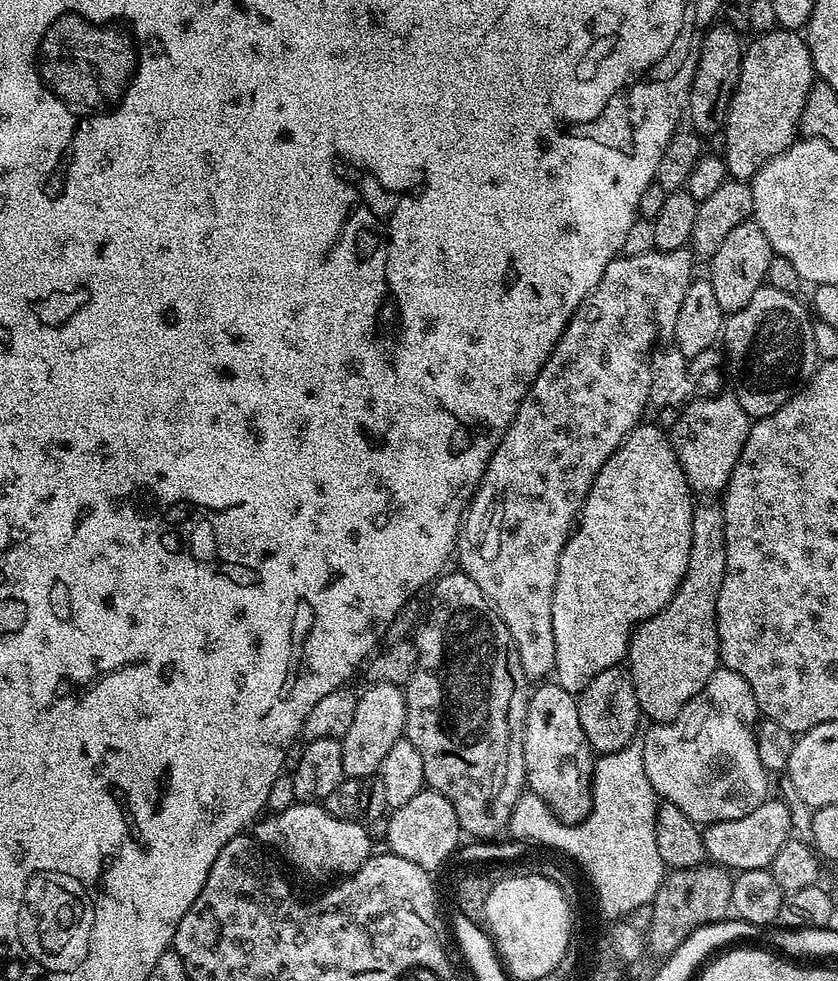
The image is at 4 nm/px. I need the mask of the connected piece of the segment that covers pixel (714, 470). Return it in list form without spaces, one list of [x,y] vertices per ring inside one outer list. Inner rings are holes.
[[[728,390],[714,396],[693,399],[680,414],[676,425],[670,428],[670,439],[688,484],[696,494],[723,493],[742,454],[742,446],[748,437],[750,417],[742,410],[736,395]]]

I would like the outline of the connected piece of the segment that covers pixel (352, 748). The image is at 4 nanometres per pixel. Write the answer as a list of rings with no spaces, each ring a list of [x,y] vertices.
[[[368,684],[365,689],[364,693],[361,691],[356,697],[356,705],[354,706],[354,723],[351,724],[350,730],[346,730],[343,740],[340,741],[340,745],[342,746],[342,766],[344,767],[345,777],[348,778],[363,778],[377,775],[382,766],[382,758],[386,758],[387,752],[390,751],[390,746],[394,746],[394,742],[398,742],[404,736],[404,723],[406,722],[404,688],[399,684]]]

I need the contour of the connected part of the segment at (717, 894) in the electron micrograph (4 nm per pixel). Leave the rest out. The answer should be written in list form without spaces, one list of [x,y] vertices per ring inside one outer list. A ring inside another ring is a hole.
[[[705,862],[693,868],[673,868],[664,877],[664,881],[658,886],[658,894],[651,904],[654,910],[654,918],[646,933],[646,944],[659,958],[667,958],[672,955],[694,930],[705,928],[707,924],[723,921],[729,915],[732,903],[732,882],[734,876],[727,868],[721,868],[719,864]]]

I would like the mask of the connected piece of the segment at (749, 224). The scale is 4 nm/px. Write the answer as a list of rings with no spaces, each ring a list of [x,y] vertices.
[[[755,219],[744,220],[730,230],[722,246],[712,255],[706,272],[706,278],[714,286],[714,295],[718,297],[718,306],[722,306],[725,314],[742,310],[742,306],[746,306],[746,302],[750,302],[750,298],[754,298],[754,294],[765,287],[773,255],[766,234],[762,234]]]

